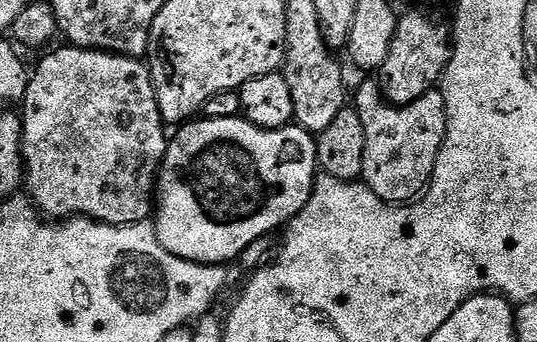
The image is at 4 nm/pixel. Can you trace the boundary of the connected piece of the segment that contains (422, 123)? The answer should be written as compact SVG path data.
M375 85L364 86L356 94L354 109L360 114L362 128L366 134L366 152L364 153L364 172L362 181L369 190L389 204L407 204L423 195L434 172L438 152L446 136L446 104L439 89L431 90L426 96L414 100L414 104L391 106L385 102Z

